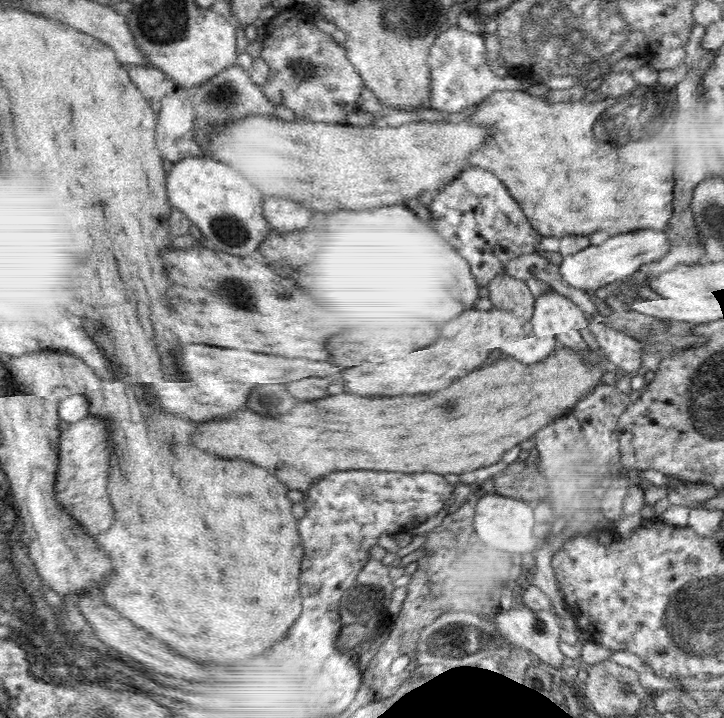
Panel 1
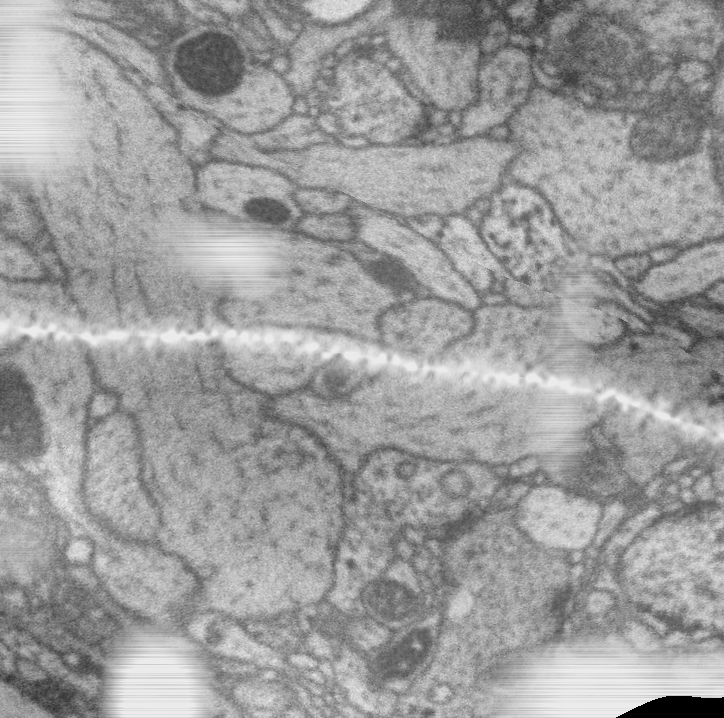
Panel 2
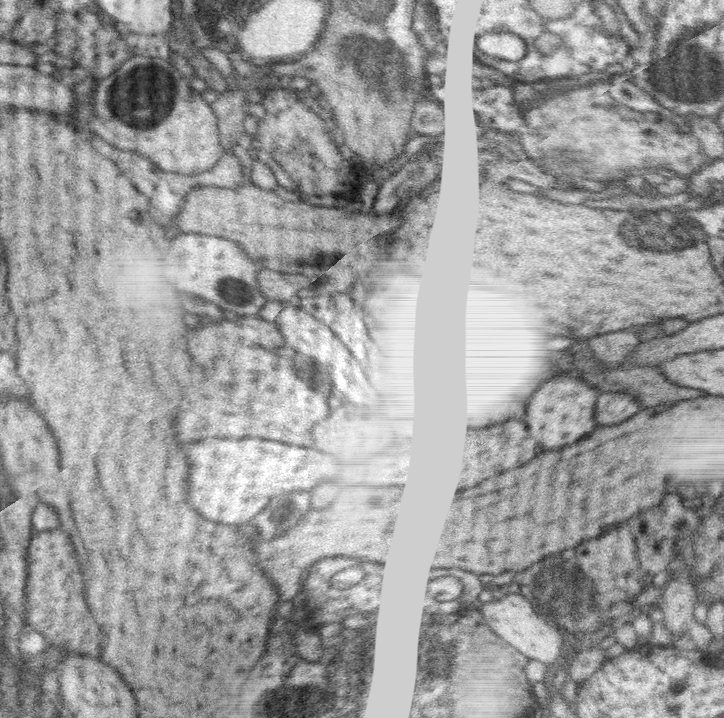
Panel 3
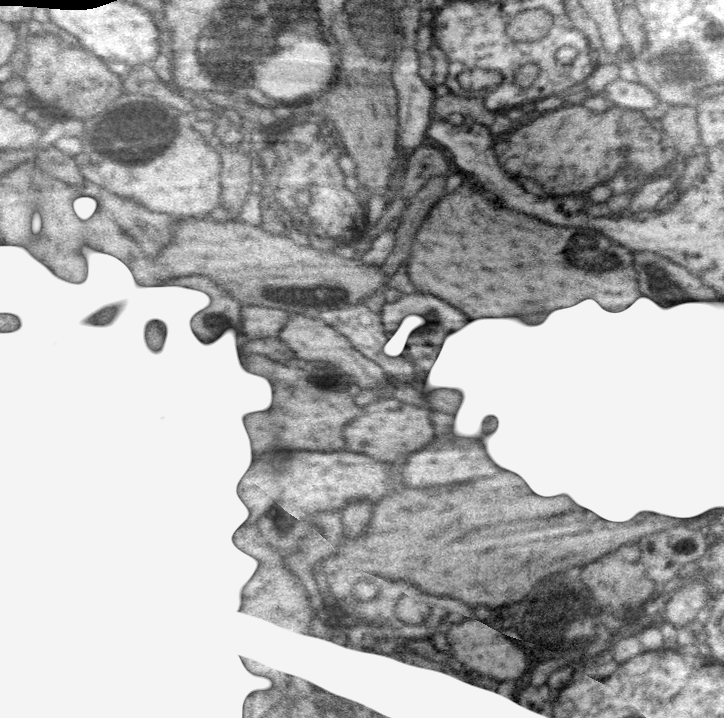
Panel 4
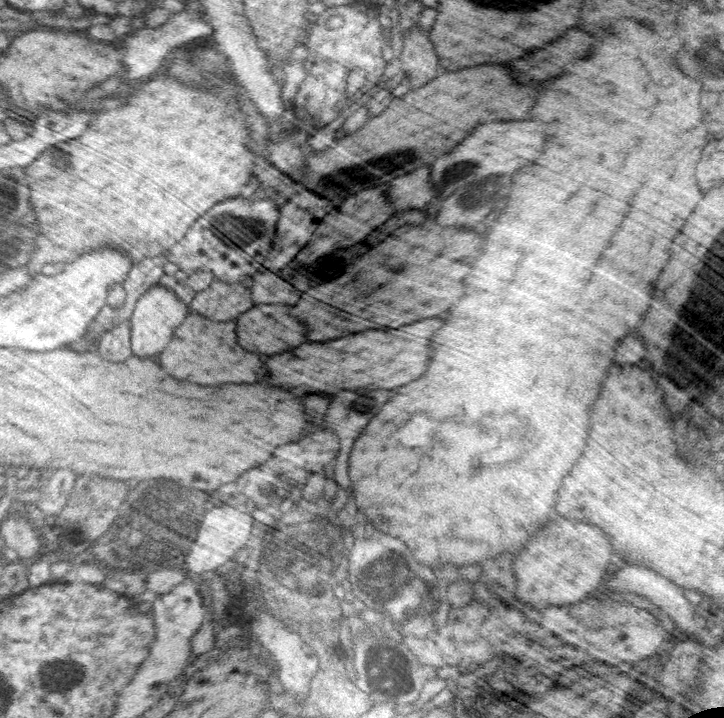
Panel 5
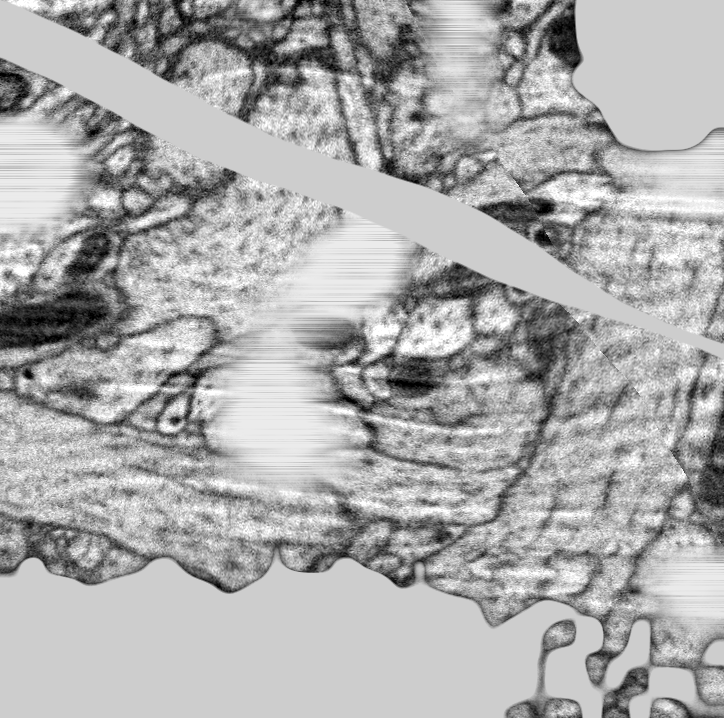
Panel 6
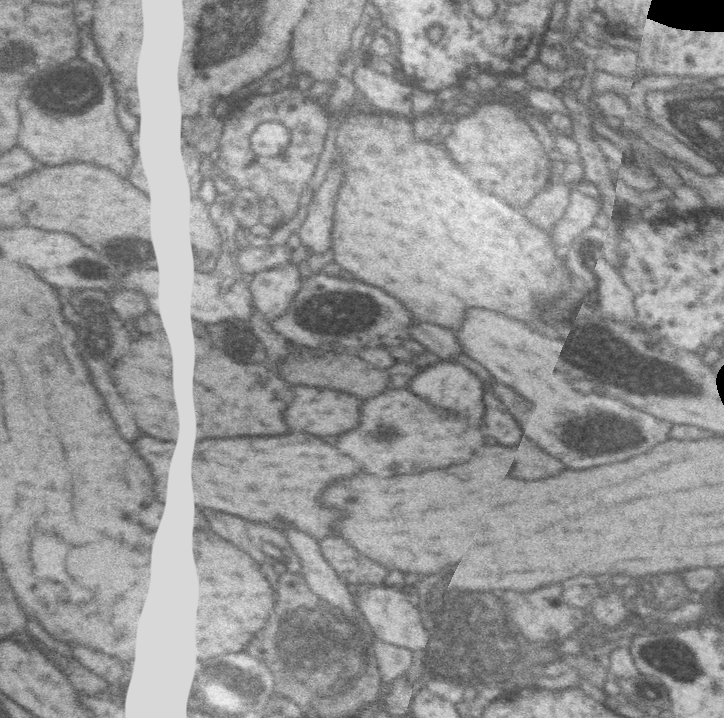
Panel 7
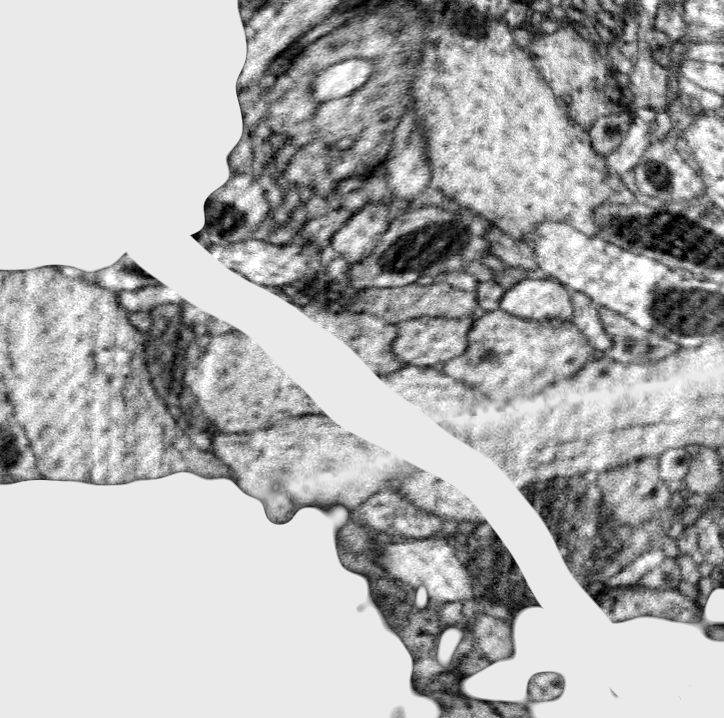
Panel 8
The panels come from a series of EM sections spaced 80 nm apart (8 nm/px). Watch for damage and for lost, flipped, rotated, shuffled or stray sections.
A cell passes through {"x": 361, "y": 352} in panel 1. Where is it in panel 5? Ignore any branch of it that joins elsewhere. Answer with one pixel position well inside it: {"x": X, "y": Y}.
{"x": 268, "y": 329}

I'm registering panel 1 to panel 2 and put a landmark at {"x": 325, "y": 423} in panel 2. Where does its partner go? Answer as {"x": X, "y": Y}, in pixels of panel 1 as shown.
{"x": 269, "y": 450}

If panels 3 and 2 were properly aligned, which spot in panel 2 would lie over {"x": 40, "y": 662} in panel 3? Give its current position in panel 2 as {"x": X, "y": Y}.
{"x": 86, "y": 572}

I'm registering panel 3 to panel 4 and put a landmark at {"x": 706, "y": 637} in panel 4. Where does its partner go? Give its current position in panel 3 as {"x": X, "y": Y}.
{"x": 701, "y": 631}

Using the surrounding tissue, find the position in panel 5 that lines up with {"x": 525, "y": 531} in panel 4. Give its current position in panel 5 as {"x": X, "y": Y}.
{"x": 180, "y": 435}

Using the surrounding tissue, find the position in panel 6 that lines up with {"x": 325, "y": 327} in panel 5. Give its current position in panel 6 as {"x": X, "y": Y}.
{"x": 407, "y": 444}

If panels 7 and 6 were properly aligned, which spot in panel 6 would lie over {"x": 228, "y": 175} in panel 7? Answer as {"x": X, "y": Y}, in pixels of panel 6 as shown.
{"x": 474, "y": 140}

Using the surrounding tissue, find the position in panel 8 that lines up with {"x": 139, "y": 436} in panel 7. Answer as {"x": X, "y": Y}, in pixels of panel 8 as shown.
{"x": 204, "y": 430}

